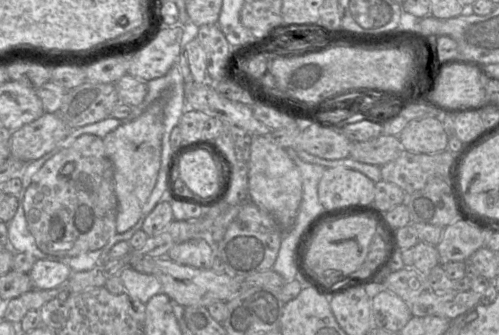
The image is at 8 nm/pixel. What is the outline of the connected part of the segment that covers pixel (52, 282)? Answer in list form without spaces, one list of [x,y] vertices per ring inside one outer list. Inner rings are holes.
[[[37,259],[29,273],[32,287],[40,290],[50,290],[63,287],[73,271],[62,262]]]

